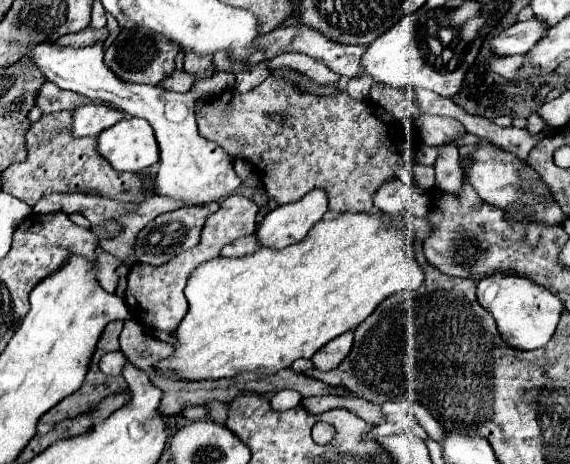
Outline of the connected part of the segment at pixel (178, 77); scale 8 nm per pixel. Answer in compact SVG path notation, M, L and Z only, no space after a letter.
M176 70L170 78L166 78L160 86L164 86L166 90L174 90L174 92L188 92L190 86L194 82L194 76L188 72L180 72Z

